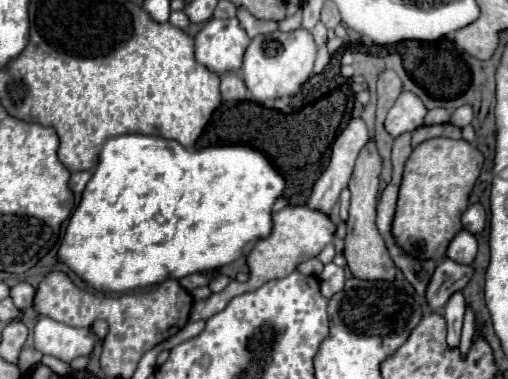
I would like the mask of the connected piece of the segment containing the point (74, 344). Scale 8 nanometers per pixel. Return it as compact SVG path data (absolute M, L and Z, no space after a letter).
M45 316L35 324L33 340L39 352L51 354L65 362L89 354L95 346L91 328L73 328Z

